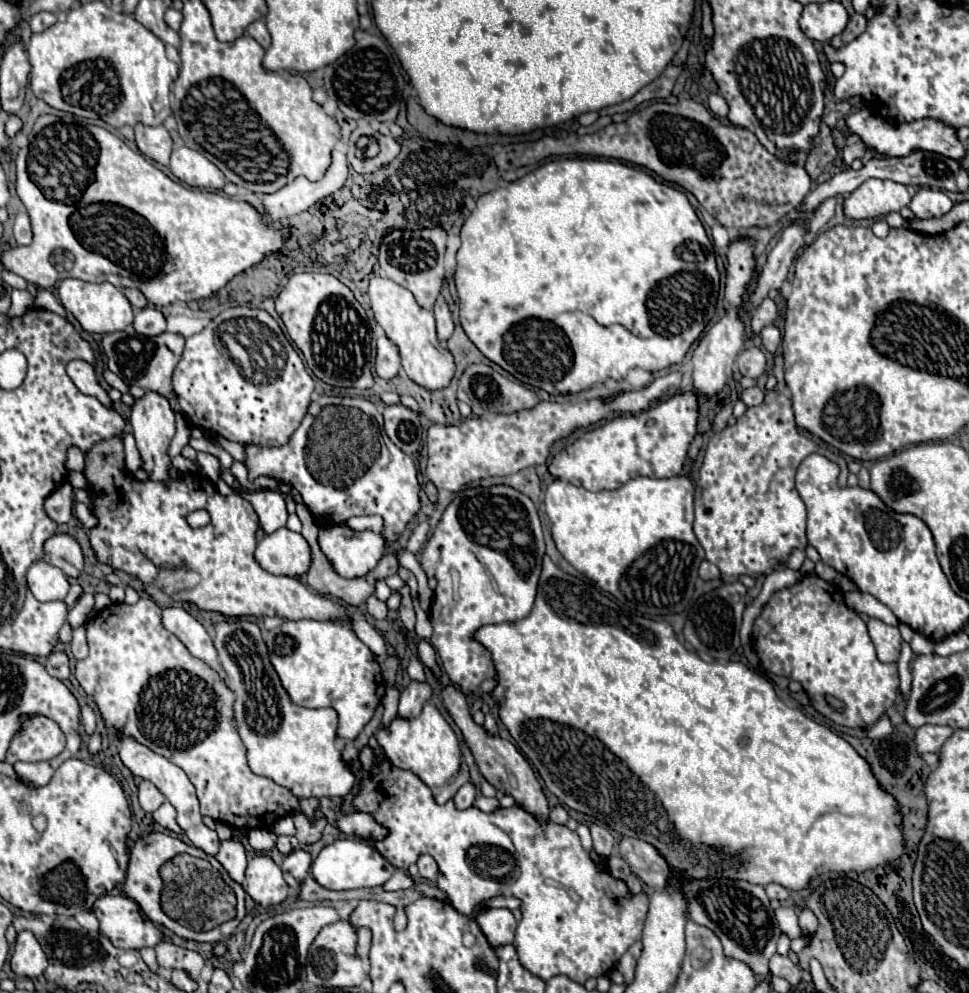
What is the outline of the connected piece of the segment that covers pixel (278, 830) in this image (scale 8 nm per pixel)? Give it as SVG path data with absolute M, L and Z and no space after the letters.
M287 815L287 817L281 817L275 821L275 825L271 827L271 831L275 835L295 835L295 823L293 819Z

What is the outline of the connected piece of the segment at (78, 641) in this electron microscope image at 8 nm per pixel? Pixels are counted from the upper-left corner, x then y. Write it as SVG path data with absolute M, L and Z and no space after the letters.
M85 625L73 629L73 641L71 641L71 651L75 659L85 659L87 657L87 641L85 641Z

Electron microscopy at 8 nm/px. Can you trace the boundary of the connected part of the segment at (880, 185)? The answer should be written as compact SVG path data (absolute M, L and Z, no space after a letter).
M867 179L845 199L843 209L851 219L873 219L899 211L909 205L909 201L911 197L905 185L883 179Z

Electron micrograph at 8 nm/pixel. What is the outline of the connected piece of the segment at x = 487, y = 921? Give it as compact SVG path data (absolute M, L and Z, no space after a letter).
M483 909L475 921L479 923L481 931L485 933L487 941L497 947L497 945L507 945L513 943L513 935L517 929L517 921L511 913L511 909Z

